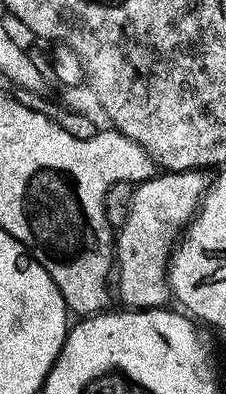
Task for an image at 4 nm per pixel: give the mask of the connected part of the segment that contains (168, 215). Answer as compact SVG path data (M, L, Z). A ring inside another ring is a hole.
M203 169L160 172L139 183L137 190L131 191L127 199L127 214L124 223L114 234L114 290L120 293L125 307L134 310L150 310L165 305L169 301L168 264L174 250L174 243L182 231L192 221L205 194L208 193L210 178Z

